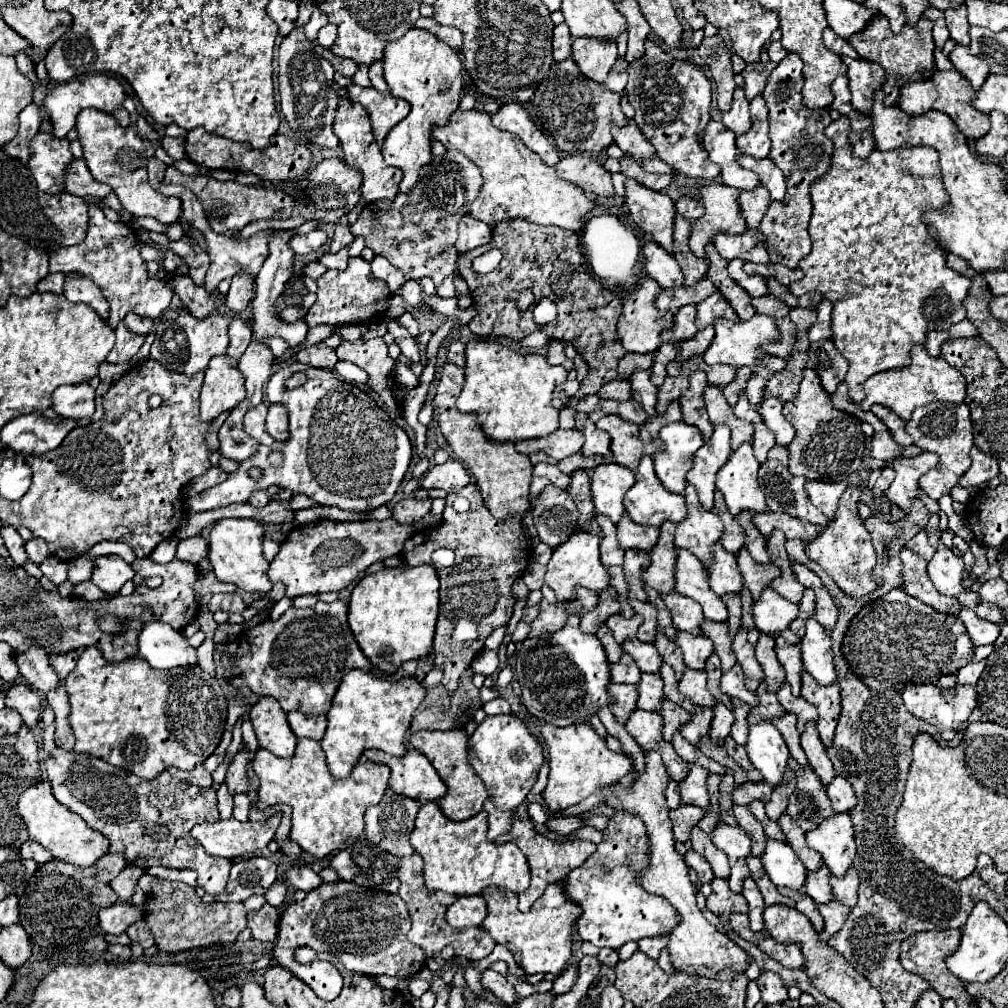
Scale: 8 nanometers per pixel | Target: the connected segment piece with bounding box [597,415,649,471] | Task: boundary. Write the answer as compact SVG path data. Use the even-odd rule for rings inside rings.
M613 415L599 419L597 427L611 435L611 451L615 463L637 471L641 457L649 455L647 445L639 439L639 427Z

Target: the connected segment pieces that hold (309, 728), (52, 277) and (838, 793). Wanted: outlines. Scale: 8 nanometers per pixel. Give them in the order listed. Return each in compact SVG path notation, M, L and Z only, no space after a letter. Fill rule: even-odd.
M293 711L293 713L287 713L287 719L297 737L309 737L309 739L321 741L321 737L325 735L325 715L309 717L305 713Z
M49 273L45 277L45 281L39 281L37 289L41 293L49 291L49 293L55 293L55 295L63 295L63 281L65 281L65 275L63 273Z
M839 775L829 783L827 795L833 803L835 813L849 813L853 809L853 805L857 805L857 797L853 793L853 787L849 785L847 779L843 779Z

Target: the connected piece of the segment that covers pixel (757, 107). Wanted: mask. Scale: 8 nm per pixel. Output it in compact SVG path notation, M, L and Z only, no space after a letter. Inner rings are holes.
M755 97L751 101L751 119L753 119L753 127L737 137L737 147L741 153L763 159L769 157L769 149L771 149L771 141L769 141L769 121L767 121L769 109L763 101L763 97Z

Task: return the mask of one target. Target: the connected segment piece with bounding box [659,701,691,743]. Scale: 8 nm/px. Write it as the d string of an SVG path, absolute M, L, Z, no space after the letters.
M663 701L663 707L661 707L659 713L661 713L663 721L665 721L665 725L663 725L663 739L671 743L673 735L681 729L681 725L685 725L685 721L689 721L691 713L687 713L679 705L675 705L673 701Z

